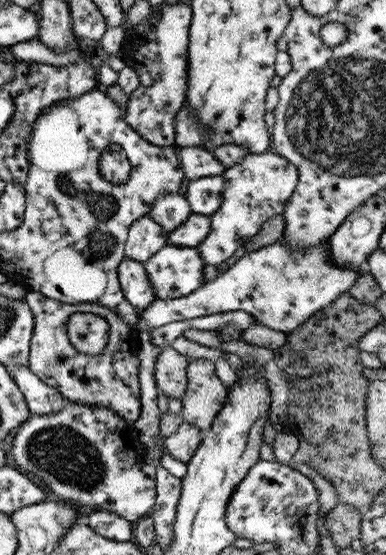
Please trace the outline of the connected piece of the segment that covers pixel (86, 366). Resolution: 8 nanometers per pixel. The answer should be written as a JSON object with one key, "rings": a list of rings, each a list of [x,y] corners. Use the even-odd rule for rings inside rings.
{"rings":[[[36,292],[27,294],[25,304],[30,307],[35,321],[28,365],[32,373],[43,383],[56,388],[66,401],[80,406],[107,408],[122,421],[134,424],[142,410],[138,380],[137,354],[141,343],[138,331],[130,330],[120,315],[98,304],[62,303]],[[80,312],[99,315],[108,322],[108,345],[100,354],[92,356],[79,353],[69,341],[66,329],[68,319],[72,314]]]}

